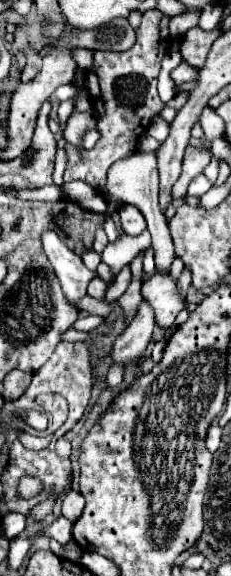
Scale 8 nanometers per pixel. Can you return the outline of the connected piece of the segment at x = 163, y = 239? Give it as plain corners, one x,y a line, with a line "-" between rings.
135,152
127,160
119,160
109,168
107,176
107,200
121,200
125,204
133,204
141,210
141,214
147,220
151,238
153,238
153,250
155,250
155,268
159,274
169,274
169,268
175,260
175,246
171,240
171,234
167,232
167,218
159,208
159,184
157,184
157,158
153,152

